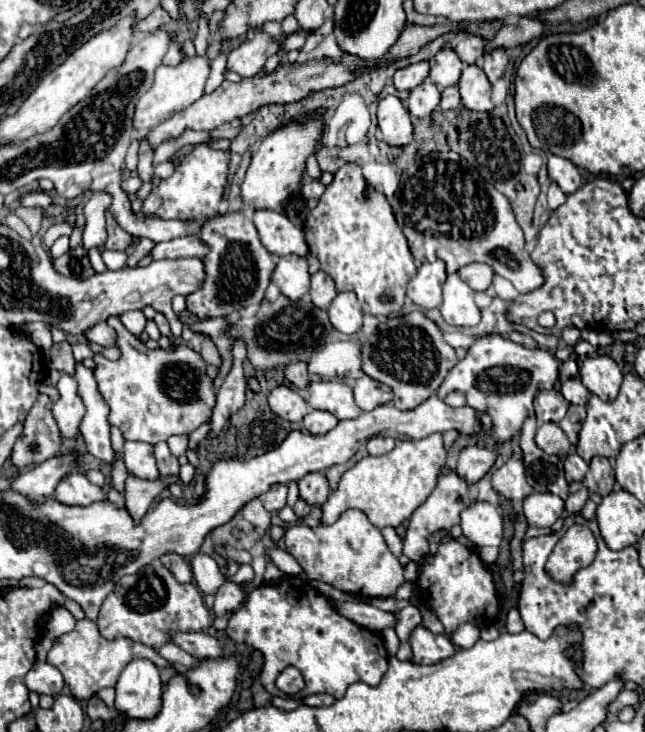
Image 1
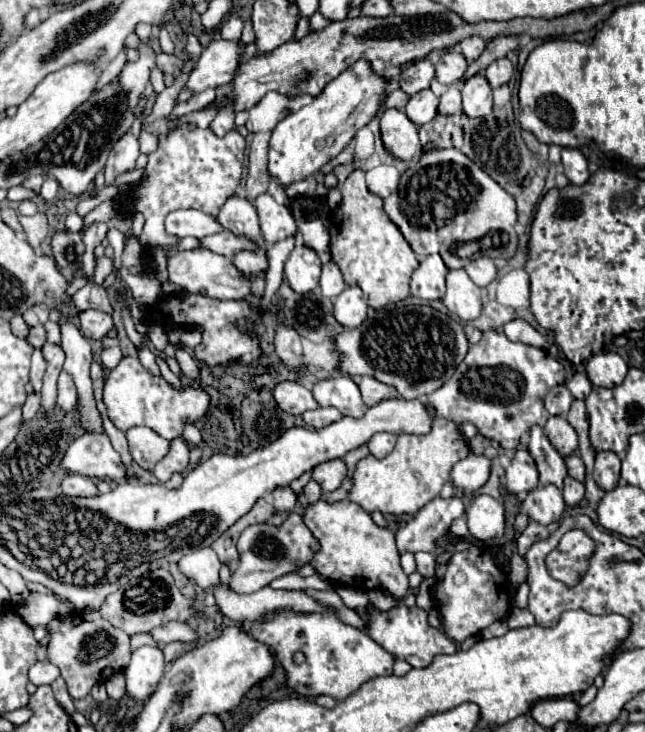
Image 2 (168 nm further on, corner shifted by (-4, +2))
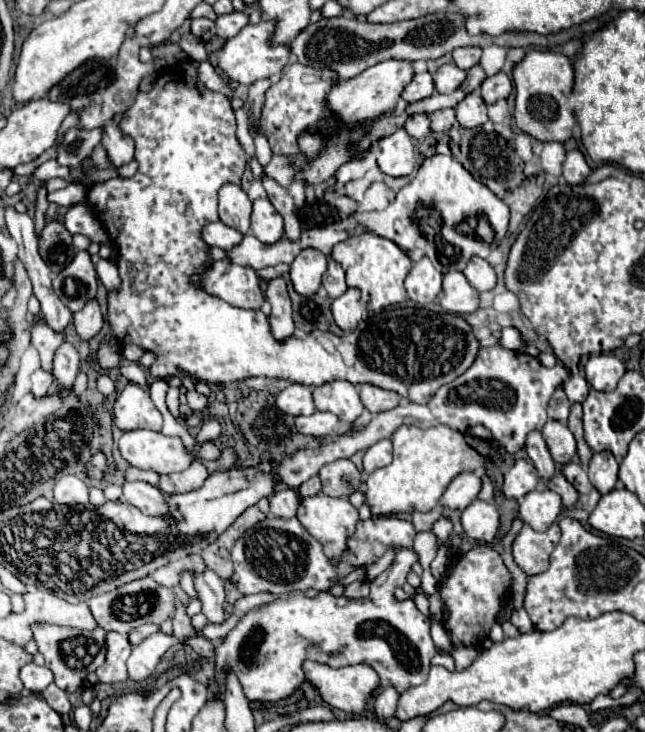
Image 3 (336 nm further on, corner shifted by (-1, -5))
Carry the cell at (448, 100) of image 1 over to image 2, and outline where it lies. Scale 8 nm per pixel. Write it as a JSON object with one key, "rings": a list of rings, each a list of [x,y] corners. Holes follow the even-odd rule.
{"rings":[[[451,85],[443,95],[441,95],[441,103],[439,103],[439,113],[443,115],[451,115],[451,113],[463,113],[461,107],[461,93],[459,87]]]}

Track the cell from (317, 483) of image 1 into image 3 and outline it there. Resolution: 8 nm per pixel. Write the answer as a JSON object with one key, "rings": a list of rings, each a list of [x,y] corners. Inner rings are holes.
{"rings":[[[340,458],[334,460],[326,466],[322,466],[320,470],[320,478],[322,478],[322,492],[328,496],[340,496],[340,498],[348,498],[352,494],[352,486],[342,482],[342,476],[350,474],[354,478],[354,486],[360,482],[360,472],[358,468],[352,464],[352,460]]]}

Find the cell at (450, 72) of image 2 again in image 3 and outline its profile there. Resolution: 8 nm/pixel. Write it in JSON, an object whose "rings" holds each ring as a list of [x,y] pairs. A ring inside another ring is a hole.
{"rings":[[[444,64],[434,74],[434,86],[440,94],[450,94],[464,82],[464,78],[466,78],[464,70],[460,70],[454,64]]]}

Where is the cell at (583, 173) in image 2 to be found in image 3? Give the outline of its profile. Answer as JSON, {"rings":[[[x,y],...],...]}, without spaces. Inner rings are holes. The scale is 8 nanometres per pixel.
{"rings":[[[570,150],[566,154],[566,162],[564,162],[564,180],[568,184],[582,184],[590,174],[590,166],[586,164],[586,158],[580,150]]]}

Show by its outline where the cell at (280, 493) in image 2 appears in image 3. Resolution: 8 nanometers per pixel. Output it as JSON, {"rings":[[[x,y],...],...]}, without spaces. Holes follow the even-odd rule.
{"rings":[[[280,488],[270,498],[270,510],[278,518],[294,518],[298,502],[300,502],[300,496],[298,496],[296,490],[292,490],[292,488]]]}

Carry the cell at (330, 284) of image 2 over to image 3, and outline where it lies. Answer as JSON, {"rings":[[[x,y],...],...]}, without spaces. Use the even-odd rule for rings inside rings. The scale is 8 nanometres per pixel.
{"rings":[[[330,258],[330,262],[328,262],[328,270],[326,270],[326,274],[324,274],[322,284],[324,284],[324,288],[328,290],[328,294],[330,294],[332,298],[342,296],[342,294],[346,292],[346,288],[348,288],[346,282],[344,282],[344,270],[342,270],[342,266],[338,266],[338,262],[334,262],[332,258]]]}

